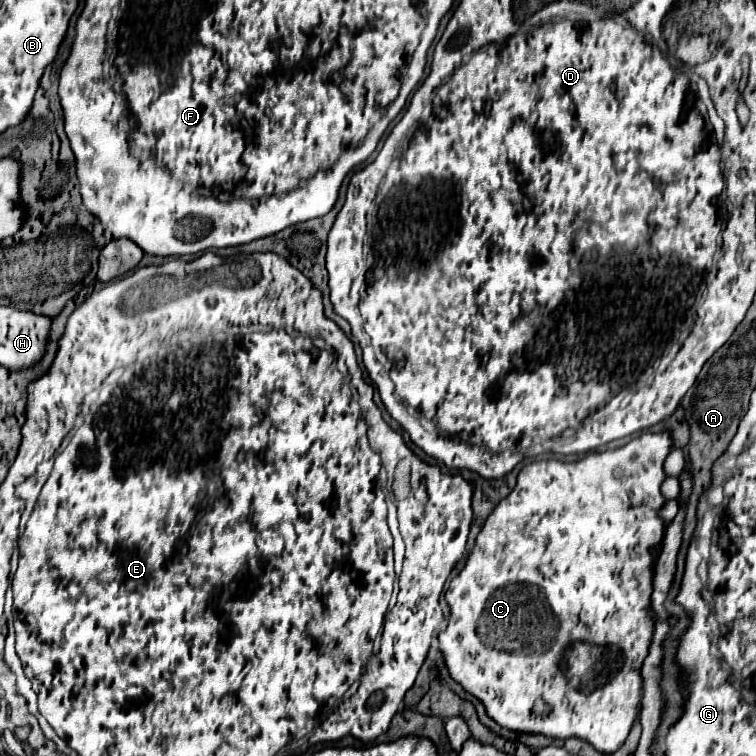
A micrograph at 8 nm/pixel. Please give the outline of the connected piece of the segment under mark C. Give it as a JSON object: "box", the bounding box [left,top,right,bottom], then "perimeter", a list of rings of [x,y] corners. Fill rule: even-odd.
{"box":[438,434,672,754],"perimeter":[[[646,434],[646,436],[638,436],[638,438],[630,440],[622,448],[594,452],[576,462],[540,460],[526,464],[518,474],[518,482],[516,482],[514,490],[488,516],[482,532],[476,538],[476,546],[474,546],[470,558],[466,560],[464,570],[450,582],[450,588],[446,592],[446,600],[450,604],[450,624],[446,626],[444,632],[440,632],[438,640],[440,640],[440,650],[444,652],[450,676],[456,682],[460,682],[466,692],[470,692],[472,696],[482,700],[488,716],[494,722],[498,722],[500,726],[504,726],[508,730],[516,730],[516,732],[534,732],[534,734],[544,734],[544,736],[560,738],[560,740],[574,736],[574,738],[586,740],[598,752],[604,752],[604,754],[612,754],[624,744],[624,740],[632,728],[632,722],[636,720],[636,714],[640,710],[640,698],[642,698],[640,666],[648,654],[648,646],[650,646],[652,632],[654,632],[654,624],[648,616],[654,560],[652,560],[648,548],[660,544],[662,534],[664,534],[664,522],[658,518],[658,508],[666,502],[666,498],[660,494],[660,484],[666,478],[662,464],[670,450],[672,450],[670,434]],[[576,642],[588,642],[588,644],[598,646],[600,666],[592,666],[592,668],[596,668],[596,670],[592,670],[592,674],[582,676],[578,686],[570,686],[568,670],[566,670],[566,666],[560,666],[560,660],[562,660],[564,650]],[[538,700],[548,706],[546,716],[534,714],[534,704]]]}

